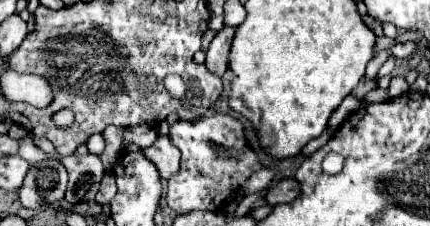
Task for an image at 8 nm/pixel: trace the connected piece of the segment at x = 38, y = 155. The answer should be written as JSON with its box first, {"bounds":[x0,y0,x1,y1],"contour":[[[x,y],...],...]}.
{"bounds":[18,135,46,163],"contour":[[[30,135],[22,137],[18,143],[20,143],[20,147],[18,147],[18,155],[20,155],[22,159],[26,159],[28,163],[38,163],[38,161],[46,159],[46,153],[34,145],[34,141],[32,141]]]}

